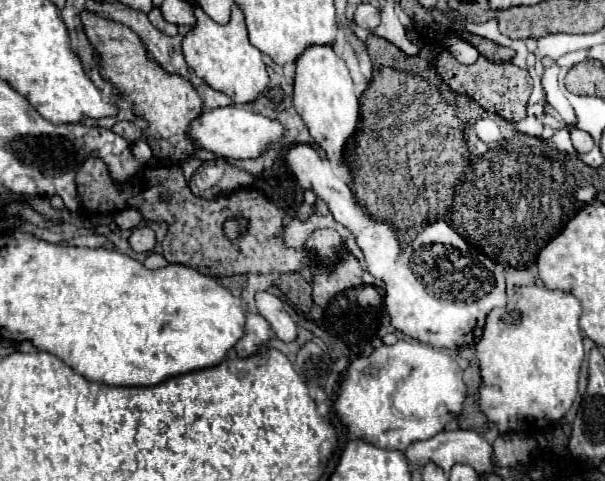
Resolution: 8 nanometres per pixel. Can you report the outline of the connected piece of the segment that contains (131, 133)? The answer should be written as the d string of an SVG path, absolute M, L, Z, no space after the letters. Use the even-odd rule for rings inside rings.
M118 122L118 124L114 124L112 130L120 136L124 136L128 142L136 142L136 140L144 138L144 130L134 122Z

